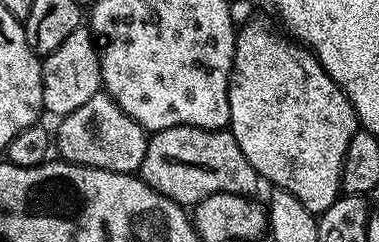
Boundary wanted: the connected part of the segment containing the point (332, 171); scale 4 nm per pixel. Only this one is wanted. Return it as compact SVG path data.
M251 20L235 33L235 53L229 78L229 131L249 158L249 166L264 181L281 190L289 190L305 210L322 214L341 195L341 174L349 142L360 127L349 98L329 78L310 47L296 42L282 31L274 32L267 24Z

